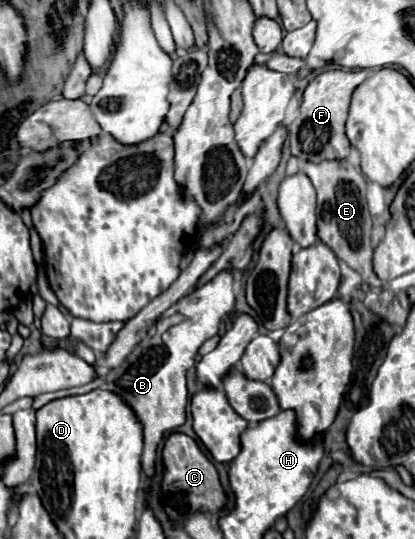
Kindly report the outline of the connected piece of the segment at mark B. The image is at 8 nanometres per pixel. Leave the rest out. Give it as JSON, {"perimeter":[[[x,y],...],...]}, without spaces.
{"perimeter":[[[233,270],[219,272],[213,280],[207,284],[195,288],[189,292],[181,302],[181,314],[185,314],[189,320],[179,322],[171,328],[167,328],[161,334],[161,342],[165,348],[157,348],[155,328],[149,330],[149,334],[137,344],[137,348],[125,358],[125,362],[111,372],[105,388],[119,394],[139,416],[143,424],[143,436],[145,436],[145,450],[143,450],[143,470],[145,476],[153,476],[155,472],[155,452],[157,446],[165,440],[165,436],[173,430],[177,430],[185,422],[185,404],[187,404],[187,384],[185,374],[195,364],[197,350],[205,340],[217,334],[221,320],[233,310],[235,306],[235,294],[233,294]]]}

